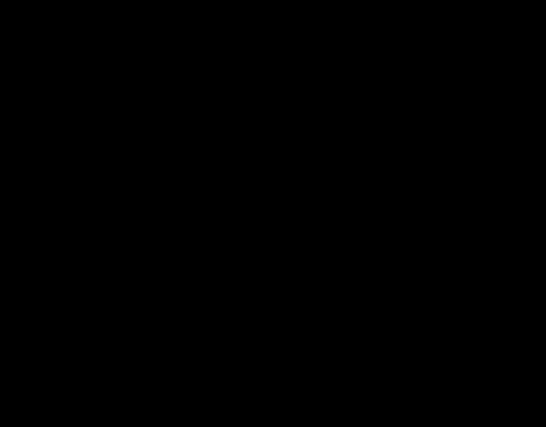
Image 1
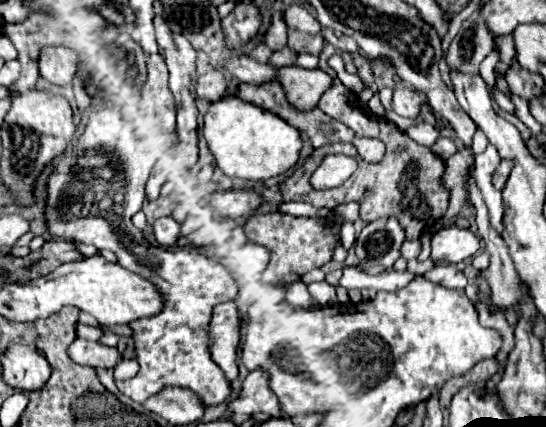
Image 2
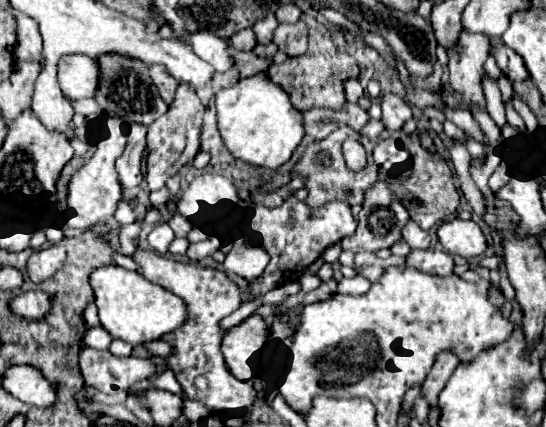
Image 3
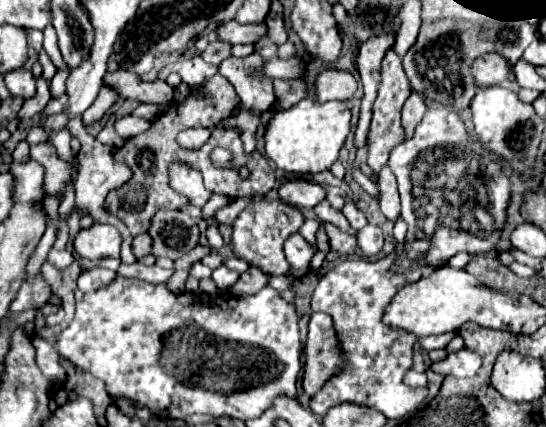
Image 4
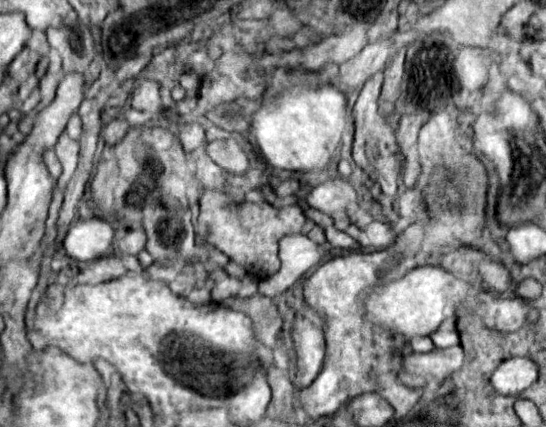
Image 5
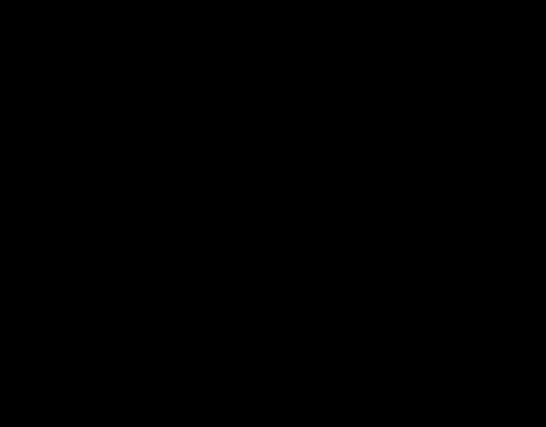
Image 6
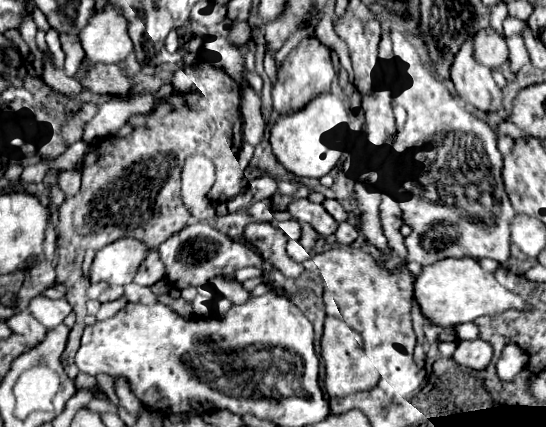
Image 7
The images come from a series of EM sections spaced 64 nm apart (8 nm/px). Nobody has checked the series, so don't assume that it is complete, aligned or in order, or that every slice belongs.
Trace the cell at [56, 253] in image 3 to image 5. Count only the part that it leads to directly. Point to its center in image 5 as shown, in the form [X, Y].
[497, 277]

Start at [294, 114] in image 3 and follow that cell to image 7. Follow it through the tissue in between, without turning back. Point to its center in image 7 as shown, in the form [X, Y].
[309, 147]

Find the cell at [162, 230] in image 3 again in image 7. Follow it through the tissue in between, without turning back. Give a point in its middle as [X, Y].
[347, 232]

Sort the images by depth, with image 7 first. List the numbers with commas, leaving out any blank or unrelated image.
7, 4, 2, 5, 3

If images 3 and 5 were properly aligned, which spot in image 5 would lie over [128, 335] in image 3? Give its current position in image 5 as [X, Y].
[414, 332]

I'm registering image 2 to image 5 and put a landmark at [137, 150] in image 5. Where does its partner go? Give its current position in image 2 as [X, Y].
[421, 166]

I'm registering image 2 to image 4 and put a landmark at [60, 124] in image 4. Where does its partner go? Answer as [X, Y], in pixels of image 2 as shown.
[493, 130]

